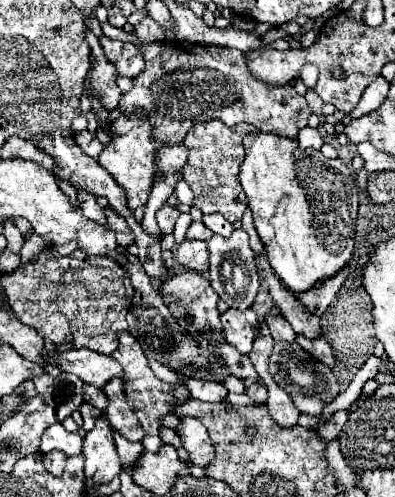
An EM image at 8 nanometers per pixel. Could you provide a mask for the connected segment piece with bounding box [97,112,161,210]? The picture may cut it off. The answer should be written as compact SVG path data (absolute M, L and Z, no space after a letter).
M135 112L131 116L119 116L111 124L111 142L97 158L99 166L103 166L119 186L123 186L127 194L129 210L135 210L137 206L145 206L151 192L153 174L155 174L155 150L161 148L157 142L151 140L151 132L153 132L153 126L147 122L145 114Z

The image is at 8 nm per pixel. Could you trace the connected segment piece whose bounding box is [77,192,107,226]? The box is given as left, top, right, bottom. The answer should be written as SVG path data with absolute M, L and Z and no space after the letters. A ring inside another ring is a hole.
M79 192L77 198L79 198L81 210L83 210L83 214L87 214L87 218L91 218L93 222L99 222L101 226L107 226L107 218L105 218L105 214L103 214L103 208L95 202L95 196L93 196L93 194Z

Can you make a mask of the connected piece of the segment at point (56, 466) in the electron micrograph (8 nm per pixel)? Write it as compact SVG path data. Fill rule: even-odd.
M53 450L53 452L43 454L43 464L45 464L45 470L49 470L49 474L53 474L53 476L63 474L65 460L67 460L67 456L65 456L63 452L59 452L59 450Z

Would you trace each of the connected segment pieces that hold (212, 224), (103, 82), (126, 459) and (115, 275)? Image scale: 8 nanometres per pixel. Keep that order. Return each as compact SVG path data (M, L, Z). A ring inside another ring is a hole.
M209 214L209 216L203 216L203 224L213 230L215 234L221 234L221 236L229 236L233 232L233 224L229 224L221 214Z
M87 30L87 42L91 46L91 54L97 58L95 62L95 70L93 70L93 90L97 92L97 96L101 98L101 106L107 110L117 108L121 90L115 86L115 66L111 66L111 62L107 62L103 48L99 44L99 38L95 34L91 34L91 30Z
M113 430L113 436L115 436L115 446L119 450L119 456L121 456L121 462L123 464L129 464L131 460L137 460L143 452L143 446L137 444L137 442L129 442L127 438L123 438L119 432Z
M45 246L35 262L21 264L13 274L1 276L1 286L17 318L23 324L33 326L43 340L49 340L55 346L63 344L67 336L73 336L75 348L89 348L99 354L113 354L119 346L117 332L127 330L125 316L131 306L133 286L127 272L119 264L113 264L111 258L87 258L83 250L75 250L69 256L61 256L57 248Z

